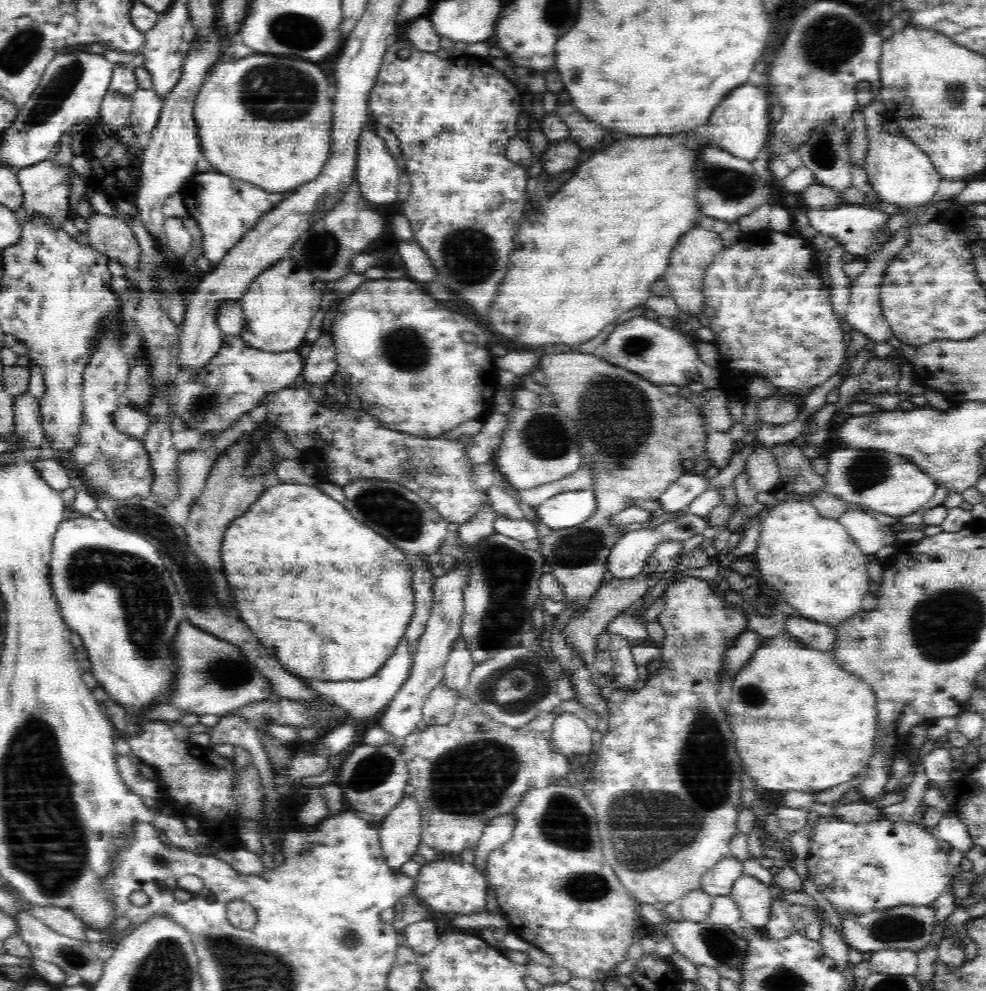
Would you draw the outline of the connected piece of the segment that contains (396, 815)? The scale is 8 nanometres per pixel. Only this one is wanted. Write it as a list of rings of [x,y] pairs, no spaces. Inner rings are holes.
[[[405,794],[383,818],[379,829],[377,829],[379,843],[384,860],[392,870],[400,869],[405,862],[412,860],[412,855],[416,852],[421,841],[421,824],[420,807],[418,807],[418,801],[414,799],[412,794]]]

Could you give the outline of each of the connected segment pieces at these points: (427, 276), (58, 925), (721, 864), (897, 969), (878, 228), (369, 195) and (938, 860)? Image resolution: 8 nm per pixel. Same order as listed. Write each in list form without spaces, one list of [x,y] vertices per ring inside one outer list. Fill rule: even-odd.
[[[398,240],[398,252],[406,265],[410,278],[416,278],[420,282],[436,280],[438,273],[432,260],[416,242]]]
[[[30,903],[27,910],[34,918],[48,925],[52,930],[75,940],[85,940],[84,930],[86,925],[68,909],[59,906],[40,906]]]
[[[732,855],[724,856],[702,877],[701,889],[711,897],[730,895],[732,885],[742,873],[742,862]]]
[[[882,950],[872,953],[870,966],[874,973],[887,975],[916,975],[919,957],[912,950]]]
[[[842,204],[833,209],[808,209],[806,212],[809,224],[817,232],[834,238],[838,245],[844,250],[856,255],[858,259],[868,261],[869,258],[881,249],[881,246],[888,240],[884,234],[884,224],[889,215],[878,209],[869,209],[862,205]]]
[[[372,123],[366,125],[360,133],[358,148],[355,179],[362,196],[370,200],[374,206],[395,202],[398,197],[398,182],[400,182],[402,170],[398,169],[396,159],[388,151],[384,139],[374,131]]]
[[[885,817],[866,824],[854,824],[840,818],[820,819],[809,839],[808,877],[816,888],[842,915],[861,915],[868,911],[882,911],[898,905],[932,905],[951,885],[952,875],[948,865],[948,854],[942,850],[938,838],[924,827],[913,822],[890,821]]]

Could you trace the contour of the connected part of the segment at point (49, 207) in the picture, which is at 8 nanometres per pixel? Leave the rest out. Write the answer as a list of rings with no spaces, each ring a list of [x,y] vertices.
[[[49,158],[26,168],[16,171],[17,179],[24,191],[23,203],[19,210],[21,217],[27,219],[43,216],[51,226],[62,228],[62,222],[70,218],[69,207],[70,183],[72,167],[66,164],[56,164]]]

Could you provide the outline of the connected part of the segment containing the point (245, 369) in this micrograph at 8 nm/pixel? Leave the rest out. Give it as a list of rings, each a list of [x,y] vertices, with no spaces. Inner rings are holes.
[[[225,335],[217,355],[197,373],[179,369],[173,382],[175,403],[172,412],[190,430],[201,434],[224,432],[246,414],[260,406],[266,396],[293,384],[304,368],[304,360],[298,350],[272,353],[246,345],[242,335]]]

